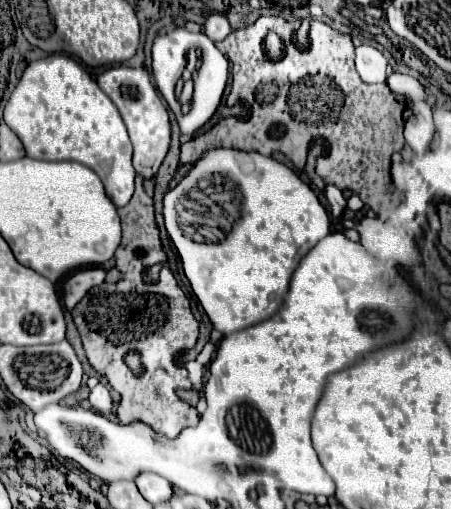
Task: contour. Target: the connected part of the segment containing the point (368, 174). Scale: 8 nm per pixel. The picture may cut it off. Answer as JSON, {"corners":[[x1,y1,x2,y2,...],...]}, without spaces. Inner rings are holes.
{"corners":[[261,16,255,24,231,32,223,42,217,44,217,48,229,58,229,62,239,66,233,72,231,92,225,100,227,106,237,104,239,112,237,112,237,116,227,116,227,118,219,120,217,126,213,126,205,134,185,142,181,146,181,152,183,152,181,164,191,164,207,148,221,146,221,148,255,150,263,156,271,156,271,150,279,150,299,170,303,170,307,164,307,152,309,152,311,142,321,138,321,140,325,140,327,150,325,150,325,154,321,154,317,158,315,172,323,178,323,182,333,184,341,190,351,190,351,192,359,194,363,204,367,204,377,216,385,216,391,210,395,210,403,200,403,194,391,182,389,166,391,166,391,154,399,152,405,144,405,140,403,140,405,104,401,100,397,100,397,94,393,94,387,84,365,84,359,78,359,74,355,70,355,48,353,48,349,34,341,34,327,24,315,24,315,32,313,32,313,22,311,22,309,36,307,36,309,46,303,50,303,48,297,48,293,44,293,34,299,30,299,24,301,24,299,20,287,22,287,20,277,18,277,16],[267,32,275,32,285,42,285,56,281,60,269,60,265,56,263,40,265,40],[313,44,319,48,319,54,323,56,323,60,313,58],[275,126,283,128,281,138,269,136,271,128,275,128]]}

